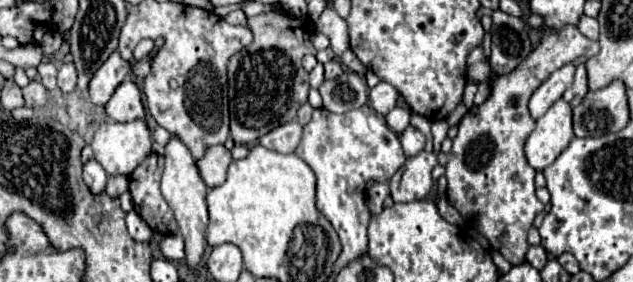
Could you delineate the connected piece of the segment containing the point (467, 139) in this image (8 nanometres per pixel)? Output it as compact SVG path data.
M566 25L566 27L562 27L562 29L558 29L558 31L544 31L542 33L542 37L540 37L540 43L538 43L538 47L526 57L526 61L522 61L512 73L508 73L508 75L496 75L496 77L492 77L490 79L490 97L482 103L482 105L478 105L478 107L472 107L462 119L460 119L460 123L458 123L458 135L452 139L452 149L450 149L450 153L448 153L448 163L446 163L446 179L448 179L448 201L450 201L450 205L478 231L478 233L482 233L488 241L490 241L490 245L492 245L492 249L494 251L500 251L512 265L520 265L520 263L524 263L524 257L526 257L526 249L530 247L528 245L528 241L526 241L526 233L528 233L528 229L530 229L530 225L534 223L534 217L544 209L544 205L536 199L536 193L534 193L534 175L536 175L536 171L528 165L528 161L526 161L526 155L524 155L524 143L526 143L526 139L528 139L528 135L534 131L534 127L536 127L536 121L530 117L530 111L528 111L528 101L530 101L530 97L532 97L532 93L556 71L556 69L560 69L560 67L564 67L564 65L568 65L568 63L572 63L576 57L594 57L596 53L600 51L600 45L598 45L598 41L592 41L592 39L588 39L588 37L584 37L574 25Z

